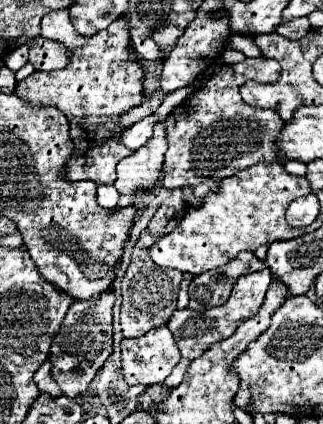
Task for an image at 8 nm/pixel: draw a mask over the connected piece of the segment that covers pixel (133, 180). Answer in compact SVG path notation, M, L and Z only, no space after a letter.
M164 123L154 127L152 139L140 147L134 155L118 163L118 179L114 187L120 193L116 209L132 207L132 195L138 191L150 191L156 187L156 181L162 175L162 163L166 153L166 129Z

